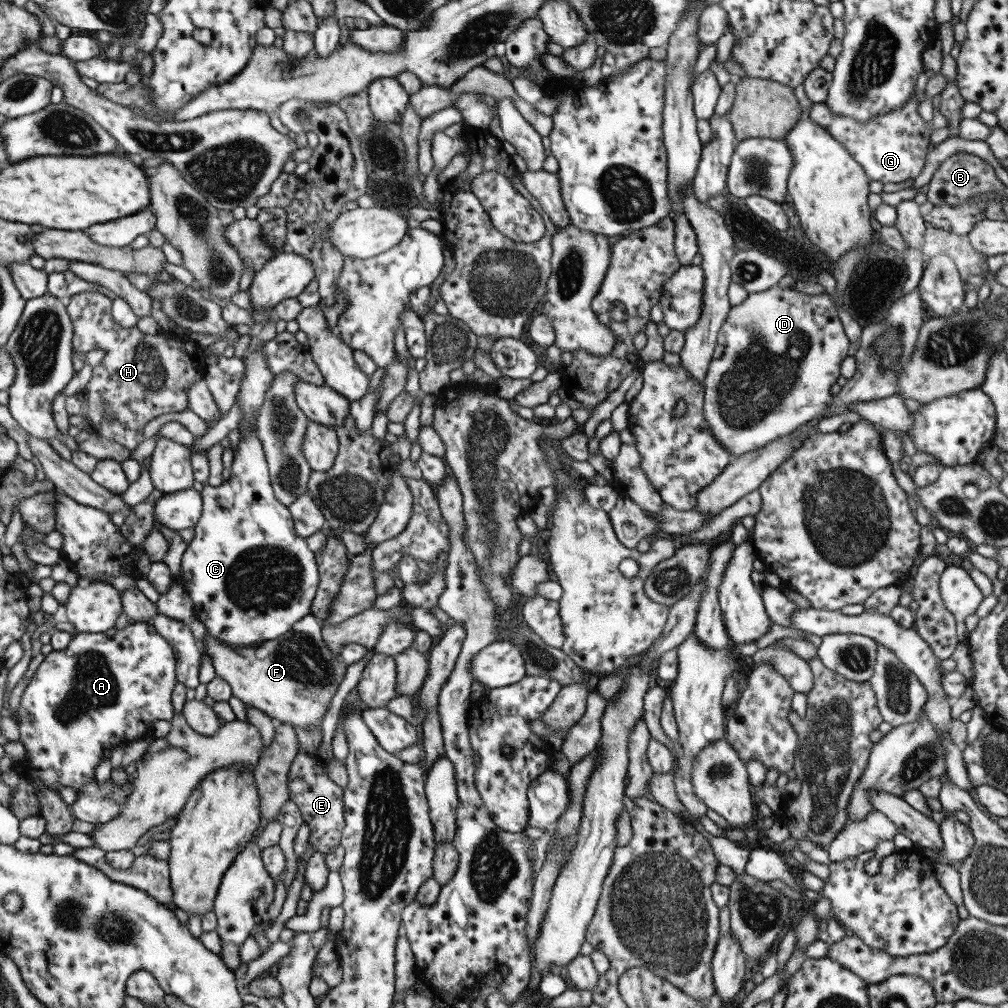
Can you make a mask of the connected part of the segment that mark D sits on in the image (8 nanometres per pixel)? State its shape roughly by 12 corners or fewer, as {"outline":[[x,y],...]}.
{"outline":[[777,284],[720,324],[706,429],[733,459],[822,418],[849,341]]}

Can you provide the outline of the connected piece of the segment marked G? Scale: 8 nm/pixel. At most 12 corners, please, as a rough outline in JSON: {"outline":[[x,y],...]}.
{"outline":[[910,101],[859,123],[813,103],[806,116],[869,180],[915,178],[931,128]]}

